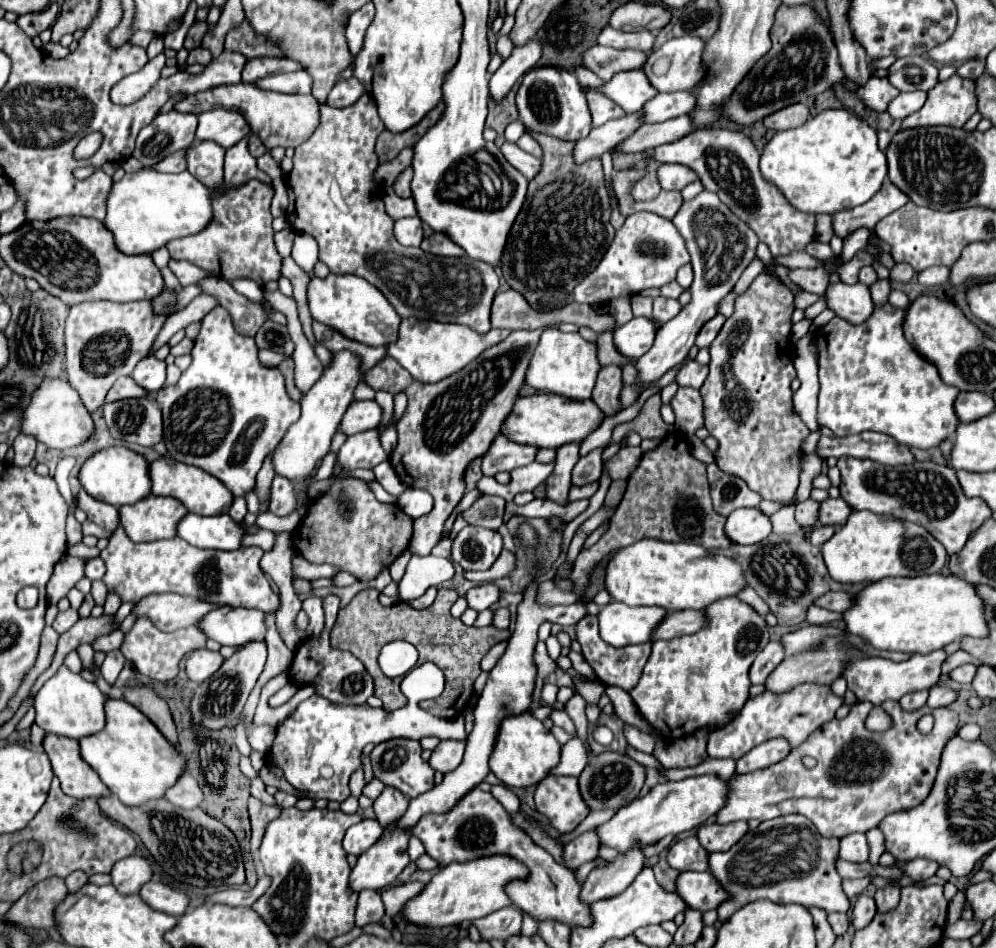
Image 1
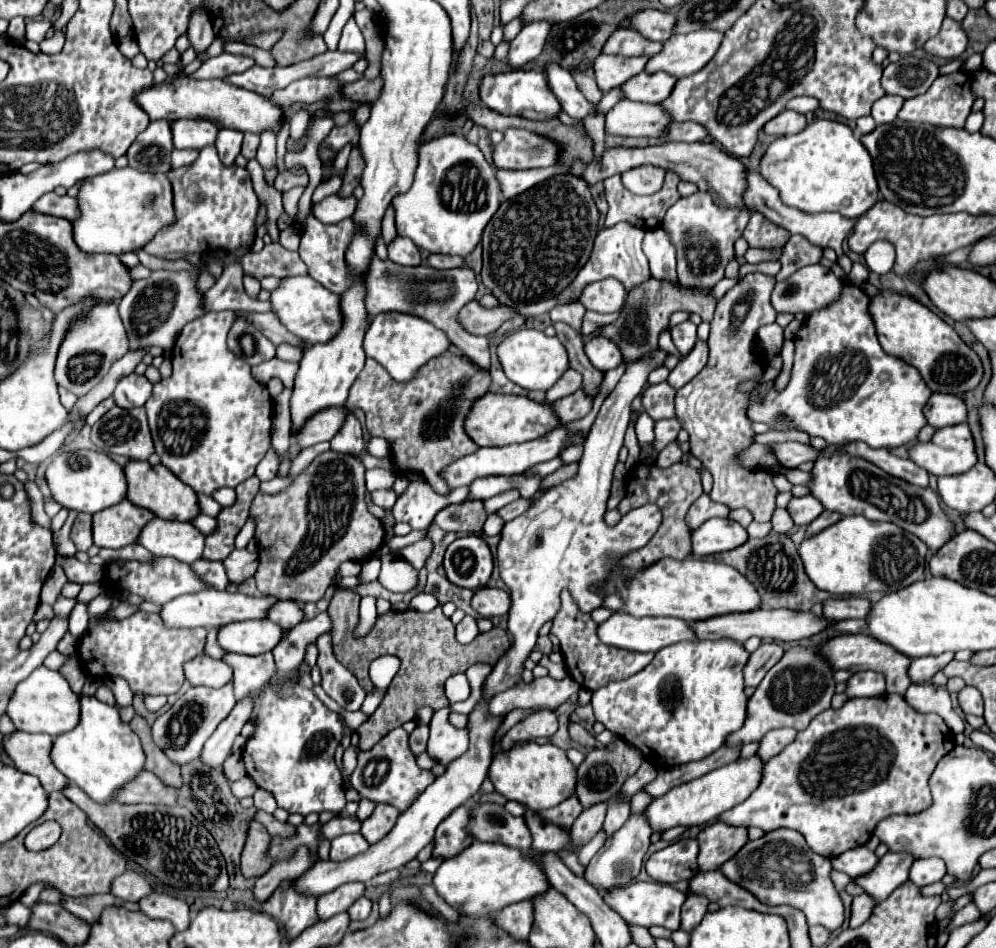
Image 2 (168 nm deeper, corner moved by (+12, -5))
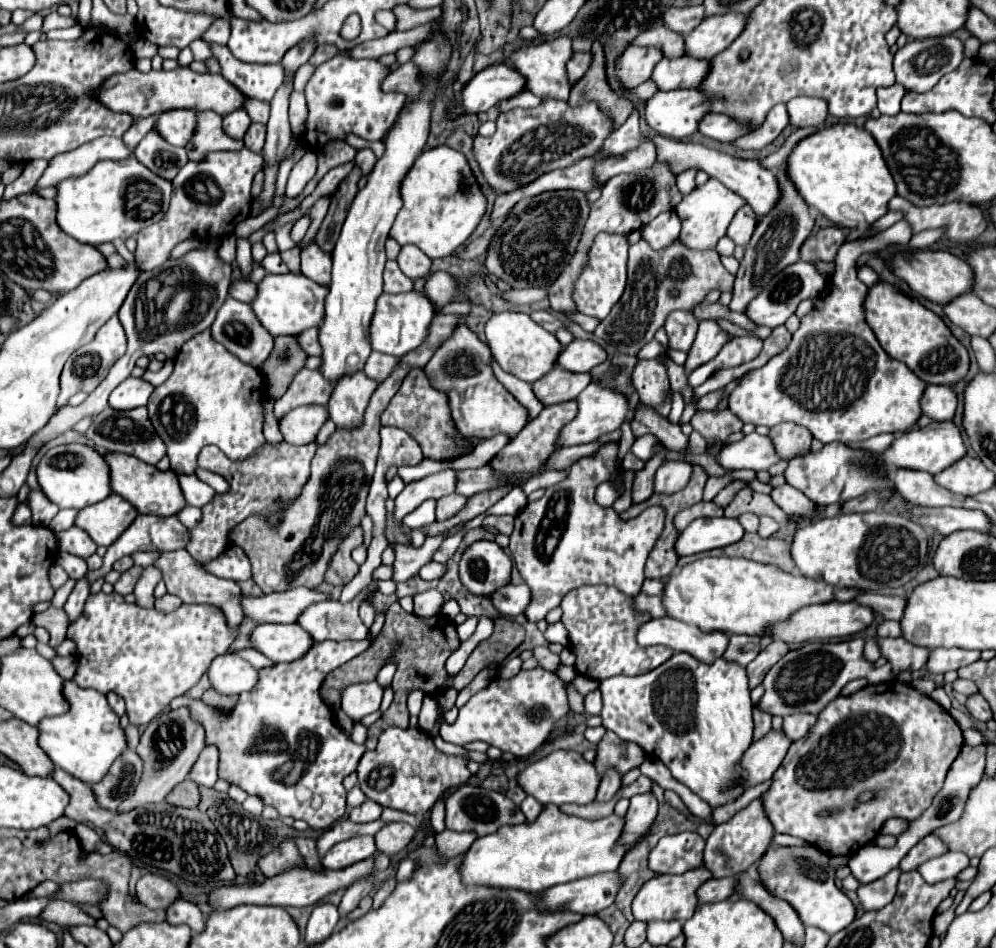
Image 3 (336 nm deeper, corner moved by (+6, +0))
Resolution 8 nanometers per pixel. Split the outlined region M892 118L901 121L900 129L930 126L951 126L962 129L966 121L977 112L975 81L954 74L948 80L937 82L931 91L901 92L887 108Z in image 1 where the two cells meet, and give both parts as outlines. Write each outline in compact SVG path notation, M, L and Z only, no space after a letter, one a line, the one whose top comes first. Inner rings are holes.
M954 74L948 80L937 82L928 99L917 112L901 121L900 129L930 126L951 126L962 129L977 112L975 81Z
M900 91L900 94L890 102L887 111L892 118L902 121L924 106L926 99L928 99L927 91Z

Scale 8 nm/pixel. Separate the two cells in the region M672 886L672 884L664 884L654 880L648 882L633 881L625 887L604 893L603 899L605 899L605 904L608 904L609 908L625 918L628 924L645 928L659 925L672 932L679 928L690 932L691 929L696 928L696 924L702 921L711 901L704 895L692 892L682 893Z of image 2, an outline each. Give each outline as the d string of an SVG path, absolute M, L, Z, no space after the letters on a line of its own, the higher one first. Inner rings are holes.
M654 880L648 882L631 882L631 884L604 893L603 899L609 908L619 913L629 924L649 928L653 925L677 931L681 925L681 907L687 897L672 884L664 884Z
M687 892L687 897L681 907L680 928L687 932L696 928L696 924L700 923L706 915L710 902L704 895Z

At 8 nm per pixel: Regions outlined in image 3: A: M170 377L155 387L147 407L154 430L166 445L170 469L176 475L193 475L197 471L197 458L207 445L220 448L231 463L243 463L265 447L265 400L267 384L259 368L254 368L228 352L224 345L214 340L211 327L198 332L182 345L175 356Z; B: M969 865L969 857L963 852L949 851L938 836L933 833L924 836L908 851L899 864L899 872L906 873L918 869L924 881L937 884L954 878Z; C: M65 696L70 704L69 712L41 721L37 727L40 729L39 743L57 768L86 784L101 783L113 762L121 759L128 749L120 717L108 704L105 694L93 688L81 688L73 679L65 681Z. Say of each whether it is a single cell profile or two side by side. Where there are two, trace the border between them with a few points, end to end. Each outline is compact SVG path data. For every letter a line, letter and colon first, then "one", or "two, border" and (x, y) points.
A: one
B: two, border (949, 851), (931, 857), (916, 868)
C: one

